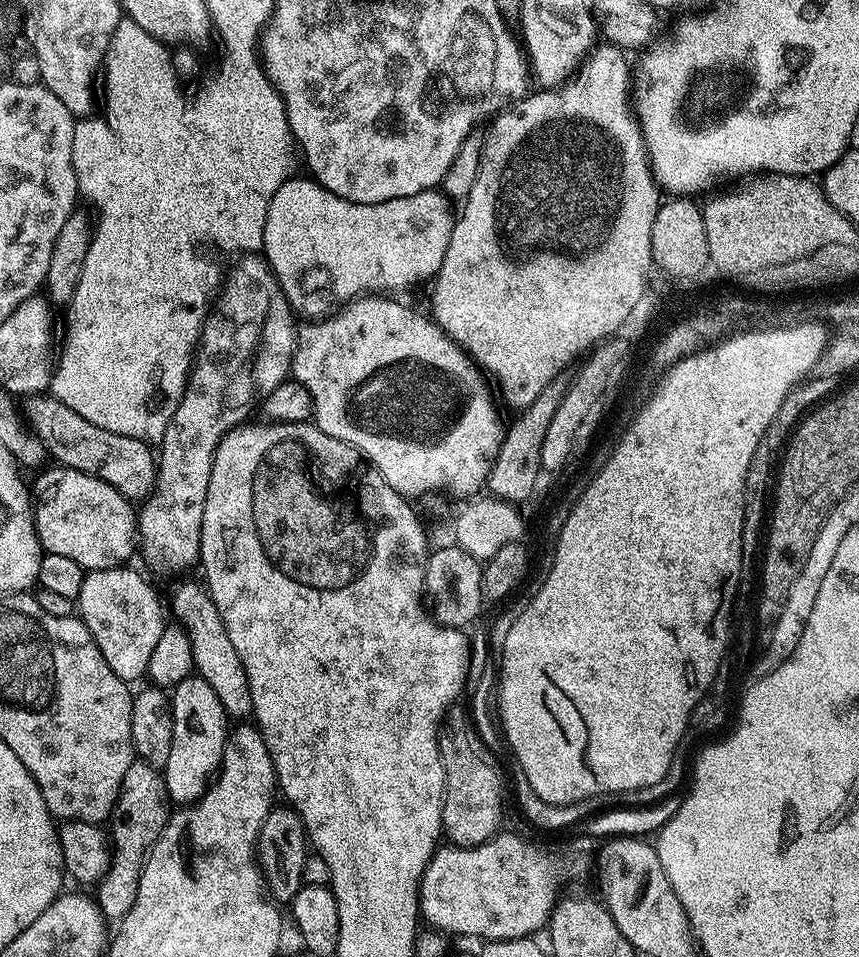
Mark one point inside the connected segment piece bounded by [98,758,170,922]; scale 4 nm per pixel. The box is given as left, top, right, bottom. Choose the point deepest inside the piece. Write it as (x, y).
(141, 813)

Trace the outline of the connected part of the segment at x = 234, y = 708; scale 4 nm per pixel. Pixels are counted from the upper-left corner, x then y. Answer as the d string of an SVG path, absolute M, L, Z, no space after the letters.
M199 583L184 584L172 596L170 612L180 626L188 630L190 644L194 650L195 675L200 676L218 694L218 702L222 702L222 710L233 721L244 722L252 716L252 699L250 698L250 682L246 678L246 670L242 670L242 662L234 646L230 643L230 634L226 634L226 626L214 606L211 596Z

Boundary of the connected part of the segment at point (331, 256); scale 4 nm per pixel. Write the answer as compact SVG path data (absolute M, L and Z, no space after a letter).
M289 178L285 180L282 186L278 186L274 198L270 198L270 210L266 210L266 230L264 231L262 252L272 271L275 272L276 281L282 286L289 304L292 306L293 313L300 314L302 312L310 315L307 316L310 318L322 318L341 302L346 302L361 294L396 294L399 288L406 288L422 279L423 276L435 277L437 270L440 268L439 260L446 254L446 246L450 242L450 234L454 223L453 201L443 191L429 190L418 194L410 194L406 198L390 198L386 202L355 204L349 200L344 200L330 190L326 190L321 184L316 183L315 179L307 179L295 180L295 178Z

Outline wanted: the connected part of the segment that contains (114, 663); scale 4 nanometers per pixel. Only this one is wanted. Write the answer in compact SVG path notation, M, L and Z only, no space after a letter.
M132 566L88 572L84 577L78 597L78 615L90 630L94 642L98 642L106 666L126 682L143 681L147 677L152 651L166 626L164 612L166 616L165 605L164 608L160 605L155 590Z

